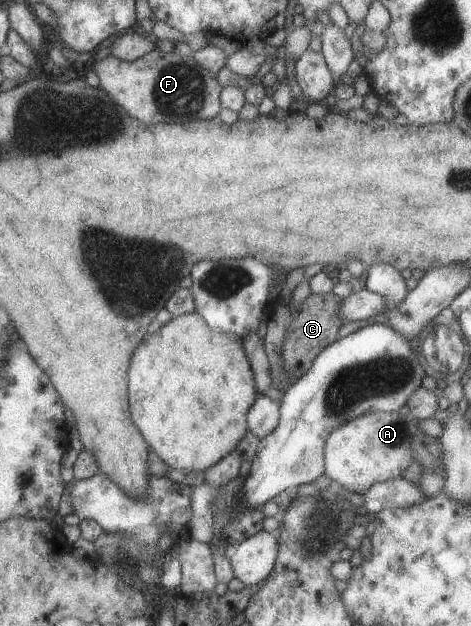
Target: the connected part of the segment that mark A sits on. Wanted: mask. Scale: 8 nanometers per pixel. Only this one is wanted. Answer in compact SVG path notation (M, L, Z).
M375 411L362 414L353 420L332 430L324 444L324 473L338 482L343 488L350 492L362 495L375 483L402 478L401 474L414 460L411 448L411 440L421 434L416 419L409 411L401 415L399 411L383 412Z

